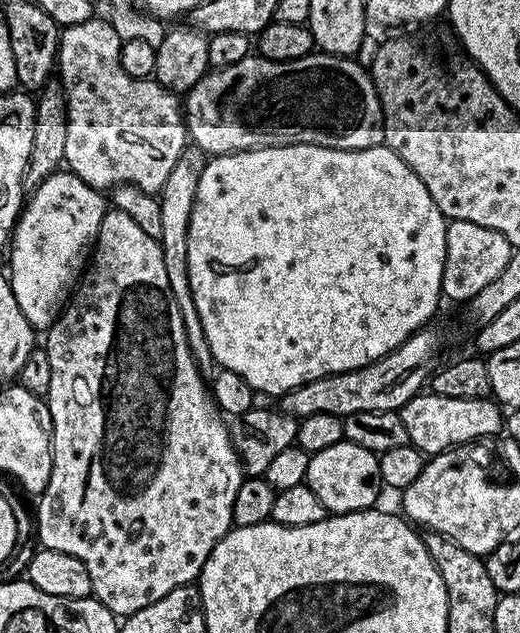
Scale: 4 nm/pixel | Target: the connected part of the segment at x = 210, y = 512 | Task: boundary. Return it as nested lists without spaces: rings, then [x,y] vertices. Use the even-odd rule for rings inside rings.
[[[116,208],[106,209],[103,220],[99,224],[99,232],[93,244],[91,257],[83,271],[83,281],[74,289],[66,307],[62,310],[61,315],[57,317],[57,321],[48,327],[47,334],[49,339],[43,342],[43,346],[49,351],[51,364],[51,382],[50,390],[47,395],[47,414],[53,417],[53,426],[51,422],[51,441],[53,443],[53,467],[51,468],[51,480],[47,480],[47,488],[36,499],[37,502],[37,538],[41,541],[40,545],[47,550],[55,552],[67,552],[67,556],[75,556],[75,560],[83,560],[83,565],[87,568],[87,573],[91,576],[91,588],[93,589],[92,597],[102,602],[113,614],[118,616],[128,616],[139,612],[139,608],[147,608],[151,604],[155,604],[155,600],[163,600],[163,596],[167,596],[167,592],[175,592],[175,588],[187,586],[196,583],[201,576],[203,564],[207,564],[207,556],[211,556],[211,552],[215,548],[215,544],[219,544],[219,540],[223,535],[228,534],[233,526],[233,509],[235,508],[235,496],[239,493],[239,484],[246,478],[246,473],[241,464],[241,457],[237,455],[236,448],[233,447],[233,441],[229,435],[229,428],[226,419],[218,413],[219,407],[213,401],[213,395],[210,387],[207,385],[207,378],[203,375],[202,367],[197,365],[193,358],[193,353],[187,342],[187,332],[183,324],[183,316],[179,312],[179,304],[175,300],[175,296],[171,292],[171,284],[167,280],[167,264],[163,264],[163,252],[161,251],[161,243],[158,239],[147,236],[147,232],[143,232],[143,228],[139,228],[139,224],[135,224],[135,220],[131,220],[131,216],[127,216],[127,212]]]

